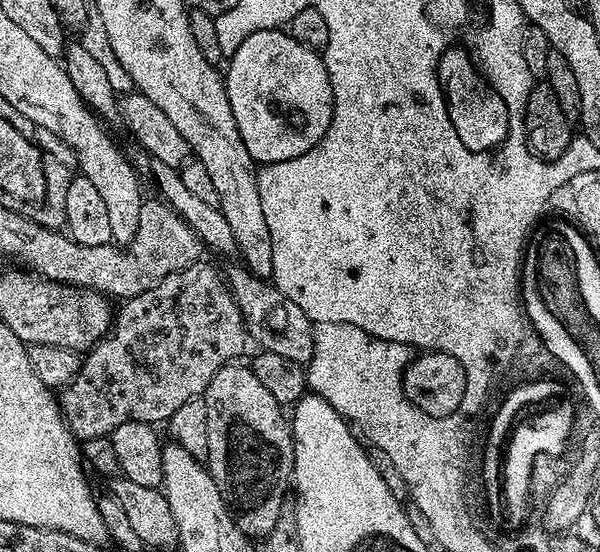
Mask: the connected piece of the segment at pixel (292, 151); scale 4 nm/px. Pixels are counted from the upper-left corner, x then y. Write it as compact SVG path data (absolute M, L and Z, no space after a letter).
M270 28L249 34L226 61L225 83L229 106L233 106L233 118L237 118L237 130L241 130L241 142L245 142L245 150L249 150L256 165L285 164L293 158L301 158L301 154L316 148L321 138L325 138L335 113L327 67L316 49L297 42L290 31Z

